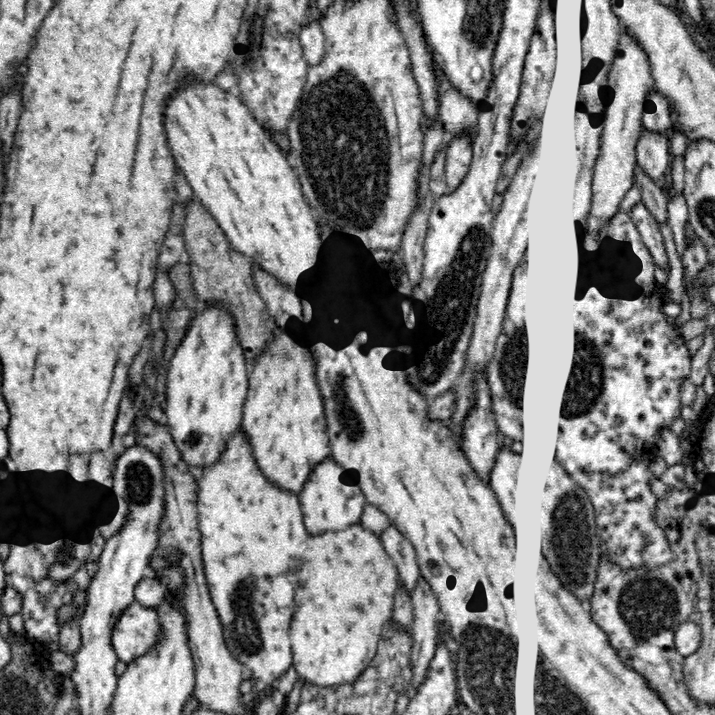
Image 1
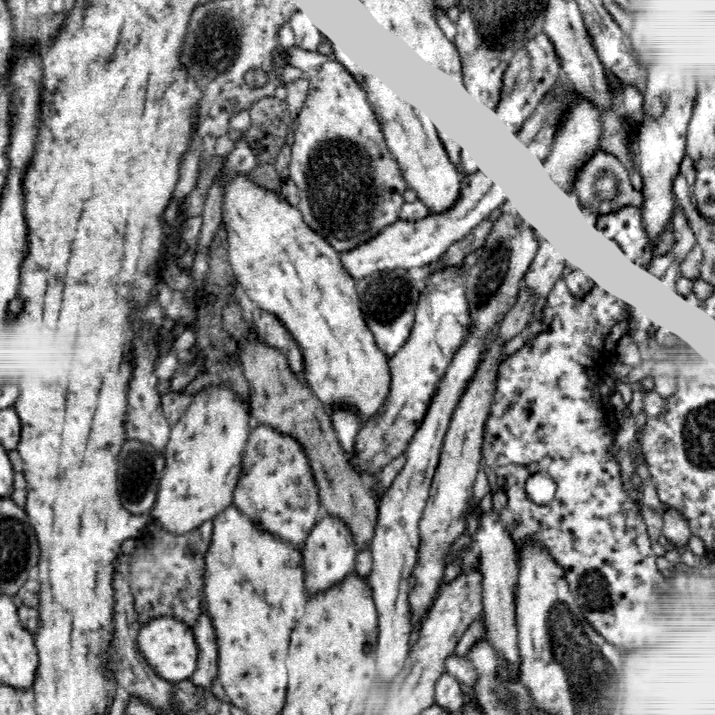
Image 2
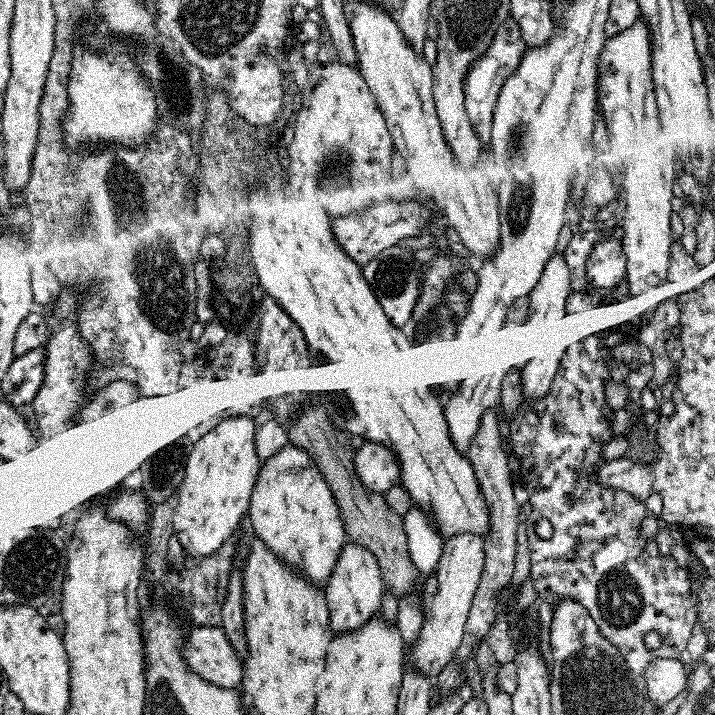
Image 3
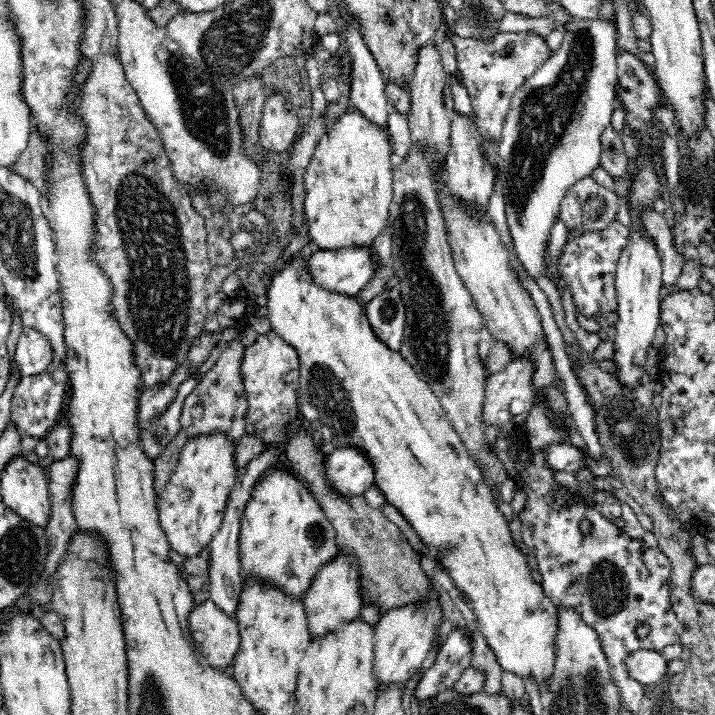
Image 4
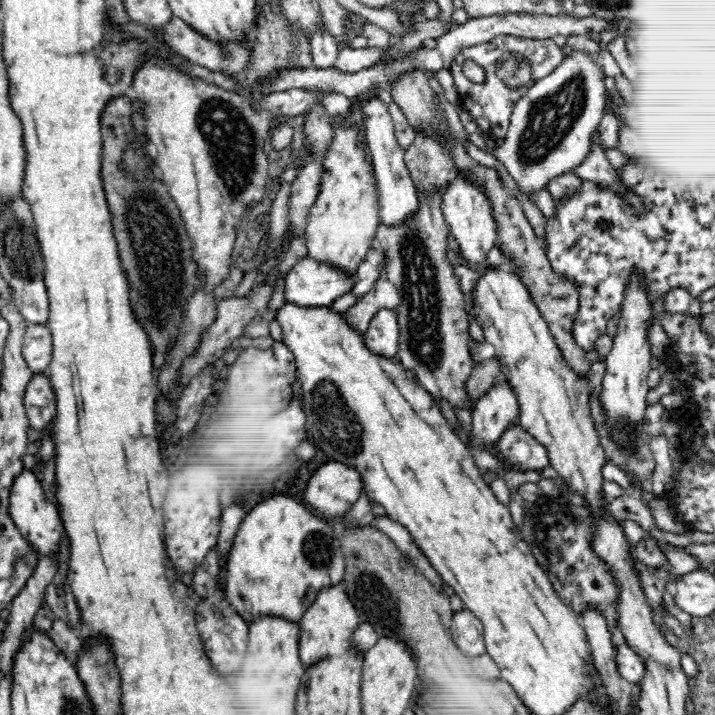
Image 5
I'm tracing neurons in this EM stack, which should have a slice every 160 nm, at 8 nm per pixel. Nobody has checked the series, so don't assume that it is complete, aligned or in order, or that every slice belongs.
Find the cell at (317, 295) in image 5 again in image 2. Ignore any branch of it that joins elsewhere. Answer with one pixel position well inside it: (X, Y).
(410, 243)

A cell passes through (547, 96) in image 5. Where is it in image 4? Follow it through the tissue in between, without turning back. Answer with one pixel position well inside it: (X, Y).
(553, 136)

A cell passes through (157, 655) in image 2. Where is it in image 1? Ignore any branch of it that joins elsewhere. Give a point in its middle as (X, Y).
(133, 634)

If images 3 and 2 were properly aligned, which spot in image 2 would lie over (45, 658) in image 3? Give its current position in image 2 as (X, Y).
(22, 660)

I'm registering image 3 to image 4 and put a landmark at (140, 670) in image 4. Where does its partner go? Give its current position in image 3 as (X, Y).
(154, 687)

